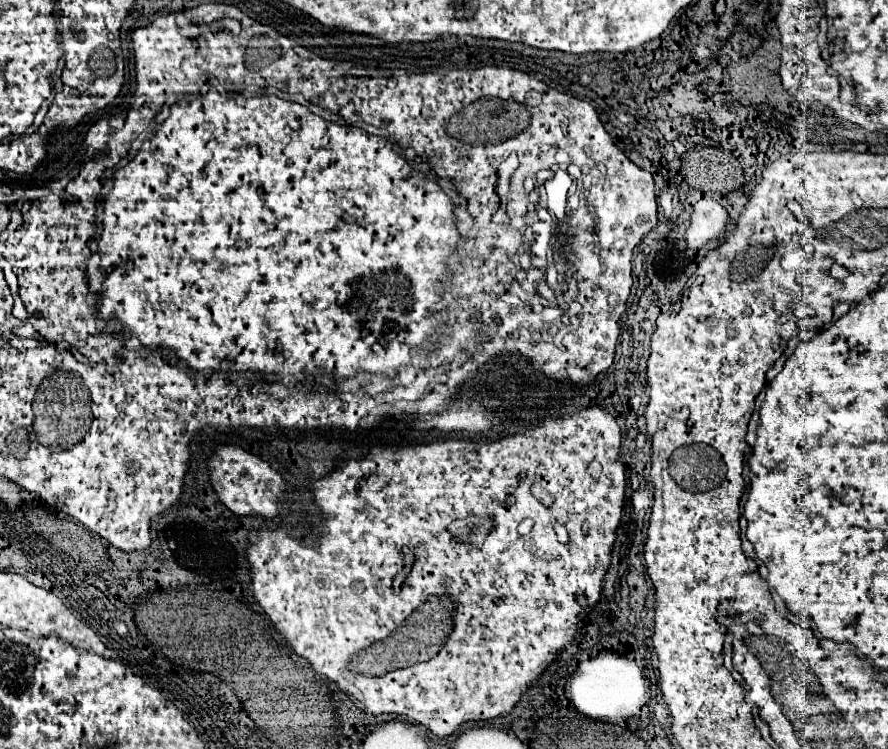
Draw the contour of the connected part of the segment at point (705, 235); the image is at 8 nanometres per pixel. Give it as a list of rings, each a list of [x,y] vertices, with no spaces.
[[[701,199],[693,205],[691,225],[685,231],[685,241],[691,249],[701,249],[711,241],[719,241],[727,233],[729,213],[713,199]]]

